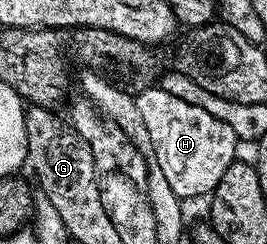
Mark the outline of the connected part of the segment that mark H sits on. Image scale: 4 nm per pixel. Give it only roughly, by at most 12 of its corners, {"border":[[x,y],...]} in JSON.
{"border":[[159,85],[134,96],[180,201],[236,162],[225,121]]}

